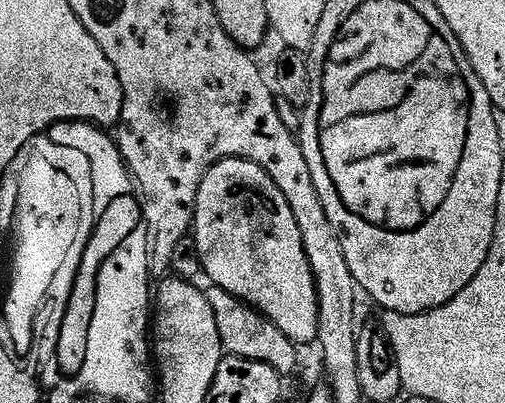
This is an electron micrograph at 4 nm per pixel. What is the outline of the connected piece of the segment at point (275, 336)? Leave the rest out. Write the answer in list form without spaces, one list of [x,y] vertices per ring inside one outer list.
[[[216,286],[210,287],[210,289],[208,289],[207,295],[211,302],[211,310],[215,310],[215,322],[219,326],[221,347],[228,355],[258,360],[282,374],[296,370],[298,345],[285,337],[256,308],[243,303],[241,300],[236,300],[234,296],[227,294],[227,290]]]

